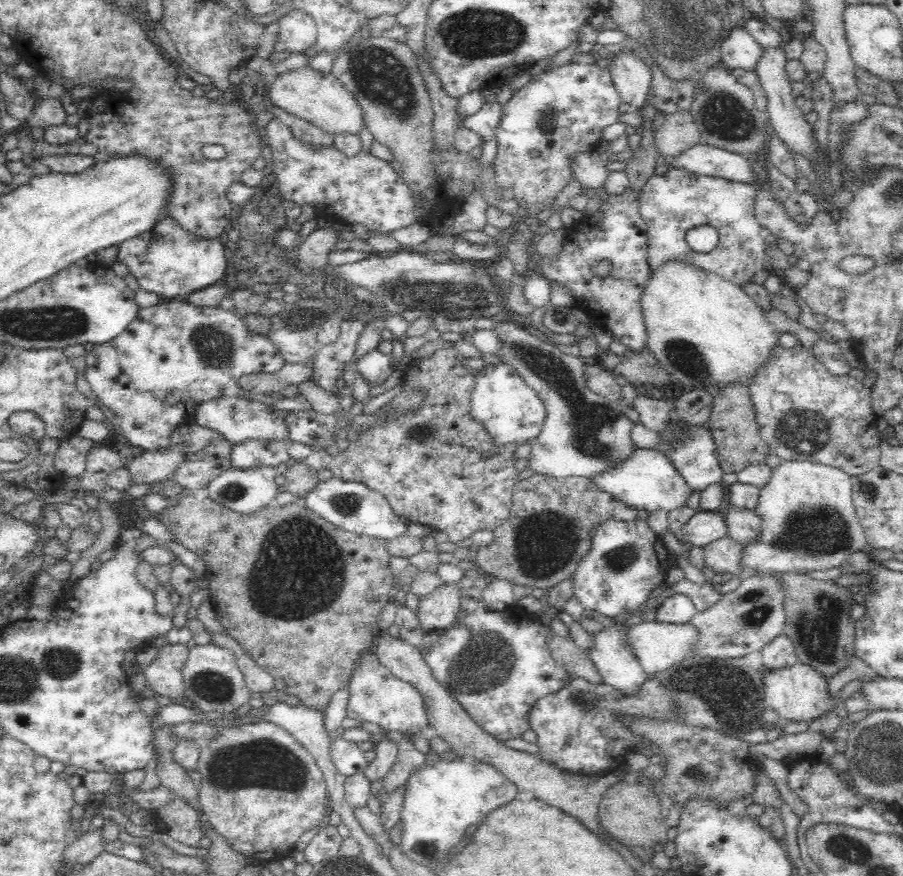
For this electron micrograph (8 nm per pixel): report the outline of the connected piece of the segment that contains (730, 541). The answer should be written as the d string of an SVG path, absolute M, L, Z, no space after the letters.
M730 535L720 538L702 546L705 566L717 573L728 573L733 576L743 576L740 571L740 558L743 544Z

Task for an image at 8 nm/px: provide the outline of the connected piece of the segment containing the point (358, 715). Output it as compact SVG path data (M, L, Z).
M374 651L362 655L362 664L353 670L349 683L350 696L347 705L347 717L357 722L372 722L378 724L382 731L429 732L429 722L425 710L425 700L422 693L412 685L390 672L378 659Z

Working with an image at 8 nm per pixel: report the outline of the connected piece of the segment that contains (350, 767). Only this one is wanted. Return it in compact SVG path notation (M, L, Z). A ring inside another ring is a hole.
M339 734L332 740L332 761L340 774L346 777L356 773L364 773L369 765L368 759L359 744L354 741L346 741Z

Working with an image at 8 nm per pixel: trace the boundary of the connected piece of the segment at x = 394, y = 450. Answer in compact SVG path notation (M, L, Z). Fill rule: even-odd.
M440 348L436 350L432 356L424 359L410 359L402 365L404 370L404 377L402 379L403 390L410 387L424 387L426 389L426 404L410 414L410 416L402 416L400 419L395 419L390 423L384 425L378 425L377 428L371 429L366 433L358 433L358 438L354 442L350 442L350 446L336 456L330 456L326 451L312 451L307 458L301 460L302 464L309 467L310 470L316 472L322 472L322 470L330 470L332 477L340 480L345 480L348 483L361 483L374 492L380 493L386 498L386 501L391 505L392 511L397 516L406 516L409 521L418 522L422 525L431 527L434 530L441 530L448 535L449 541L456 544L460 543L464 538L468 538L473 532L477 530L493 530L496 528L510 513L513 506L513 492L514 484L518 482L519 473L516 470L516 462L514 453L516 448L510 446L497 446L492 443L490 437L486 435L486 432L480 425L476 425L470 418L469 413L469 398L474 386L474 375L469 368L466 368L458 361L458 355L456 349Z

